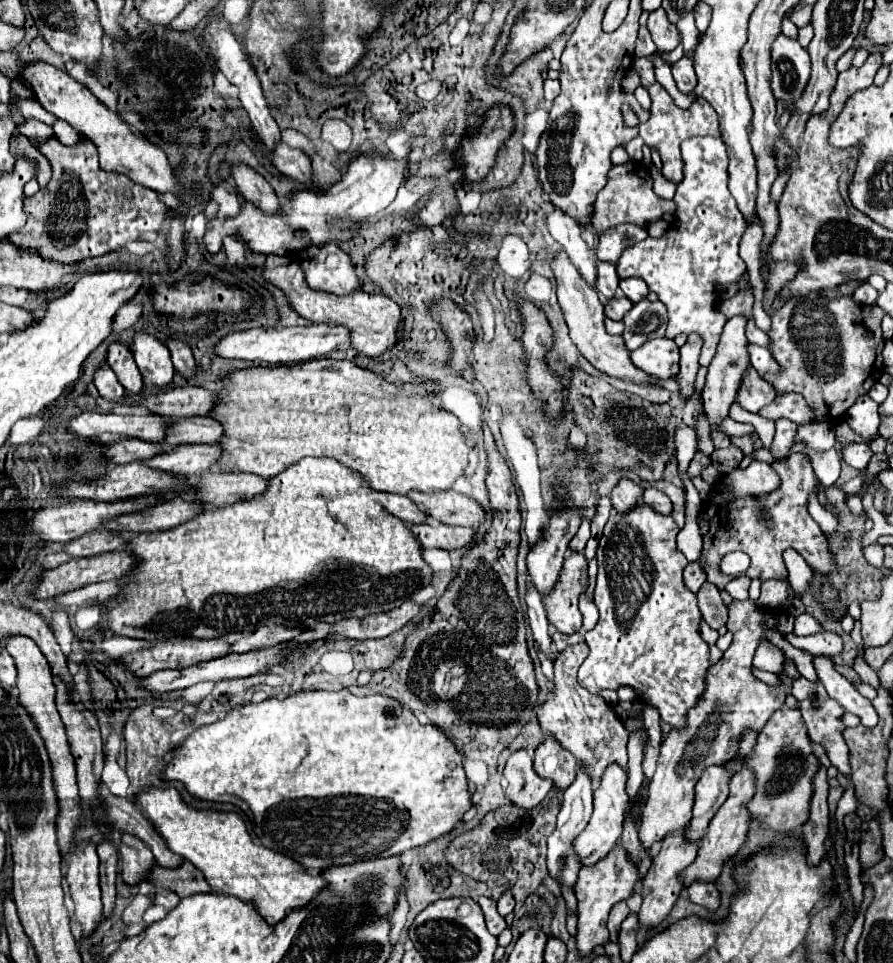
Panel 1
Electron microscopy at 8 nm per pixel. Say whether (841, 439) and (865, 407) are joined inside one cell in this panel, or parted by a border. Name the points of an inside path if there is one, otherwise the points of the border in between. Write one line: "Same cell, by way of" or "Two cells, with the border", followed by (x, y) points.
Two cells, with the border (846, 420), (848, 426), (854, 432), (872, 440)

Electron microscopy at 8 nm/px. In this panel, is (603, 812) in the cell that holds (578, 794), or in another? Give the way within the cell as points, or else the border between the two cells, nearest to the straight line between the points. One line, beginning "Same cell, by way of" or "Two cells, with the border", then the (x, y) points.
Two cells, with the border (574, 840), (584, 831), (584, 828), (586, 828), (587, 823), (590, 821), (593, 812), (593, 791), (595, 786)

